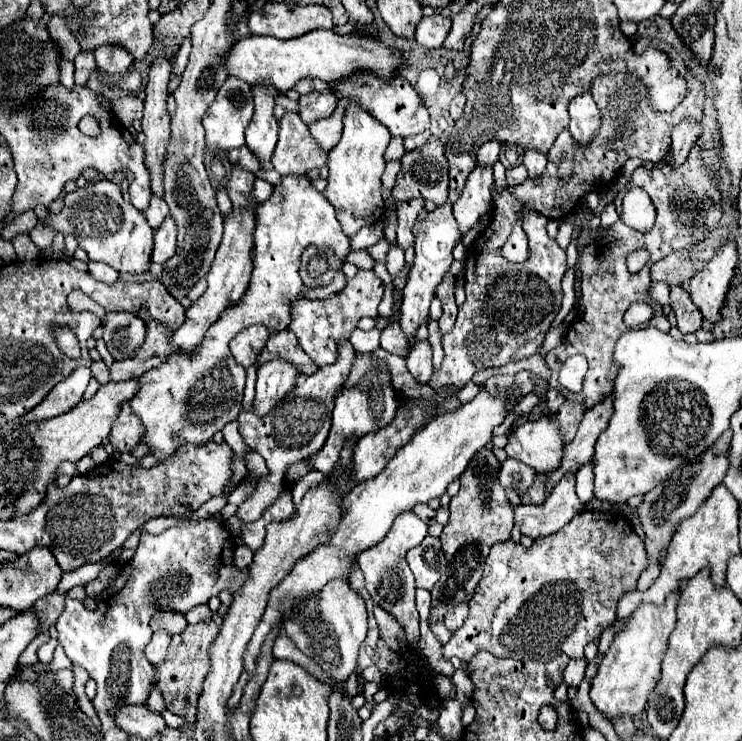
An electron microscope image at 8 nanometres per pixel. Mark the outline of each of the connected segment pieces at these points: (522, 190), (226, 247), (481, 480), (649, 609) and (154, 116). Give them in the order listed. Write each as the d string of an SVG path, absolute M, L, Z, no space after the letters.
M602 76L592 82L590 92L602 114L596 140L592 140L588 148L580 148L580 144L572 140L570 132L562 130L548 150L548 166L542 178L538 182L526 180L524 184L510 188L512 196L522 200L522 212L536 212L550 220L564 220L564 216L574 212L582 196L588 192L608 190L608 184L620 176L628 158L642 158L644 162L660 164L670 150L672 128L676 128L676 124L682 120L702 120L704 100L696 100L698 108L678 106L672 112L656 112L656 108L652 108L650 102L642 96L618 96L618 88L602 88Z
M232 210L232 214L228 214L224 218L224 236L220 242L220 248L214 256L212 268L206 274L208 280L208 288L206 292L194 300L190 304L190 308L186 308L186 318L182 322L182 326L170 336L170 342L176 350L192 354L196 350L196 346L200 346L200 342L204 340L206 330L218 320L218 316L226 310L232 308L232 304L238 304L240 298L244 296L248 284L250 284L250 272L252 272L252 248L254 248L254 216L252 212L246 210Z
M482 448L470 460L468 468L460 476L460 492L450 500L450 518L442 530L440 542L444 556L448 558L446 576L432 588L432 616L430 624L444 618L444 614L462 600L470 600L474 588L482 580L482 566L490 548L496 542L508 540L514 526L514 510L506 496L504 486L498 482L500 462L490 448Z
M678 592L674 596L668 596L664 606L640 604L628 618L628 628L614 636L614 642L610 644L610 650L600 662L598 674L594 676L590 688L590 698L596 710L604 714L608 720L616 720L622 716L634 718L640 712L644 712L648 694L654 690L658 682L660 660L666 652L668 636L676 624L676 612L674 612L676 602L678 602Z
M156 60L152 66L150 66L150 72L148 72L148 82L146 82L146 98L144 98L144 118L142 118L142 132L146 134L146 144L144 144L144 150L146 150L146 166L152 174L152 194L156 196L162 196L164 190L162 190L162 162L164 162L164 156L166 156L166 144L168 144L168 138L170 138L170 114L166 110L166 94L168 94L168 76L170 76L170 62L168 60Z

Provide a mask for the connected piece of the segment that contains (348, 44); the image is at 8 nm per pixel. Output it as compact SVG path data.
M312 30L304 36L278 40L272 36L246 36L240 38L228 54L222 58L228 76L238 76L250 86L272 84L280 92L294 88L302 78L320 78L324 82L336 82L354 70L370 70L382 78L394 74L400 66L400 56L386 48L378 38L370 36L338 36L332 30Z

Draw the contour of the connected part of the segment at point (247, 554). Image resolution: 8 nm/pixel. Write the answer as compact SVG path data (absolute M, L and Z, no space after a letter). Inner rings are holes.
M244 544L236 546L236 566L238 566L238 568L250 566L252 558L254 558L254 552L252 552L248 546L244 546Z

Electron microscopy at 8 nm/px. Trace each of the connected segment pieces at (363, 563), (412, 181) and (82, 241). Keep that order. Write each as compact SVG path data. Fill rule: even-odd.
M404 512L394 520L390 532L386 534L386 538L380 544L372 546L370 550L362 550L356 556L356 562L366 578L366 588L370 592L372 600L404 626L406 640L414 648L420 640L420 630L418 630L418 610L416 610L416 596L414 596L416 584L414 584L414 576L406 562L406 550L418 546L426 538L426 534L428 534L428 526L416 514Z
M430 136L428 142L412 152L406 152L402 156L402 168L396 178L396 186L392 188L392 200L394 204L412 200L412 198L424 198L432 200L436 206L444 204L448 200L448 162L444 156L444 142L436 136Z
M110 180L86 184L66 194L64 208L58 214L50 214L48 218L40 220L38 224L48 226L58 234L74 236L78 240L78 246L86 250L90 260L106 262L118 272L142 274L148 270L150 254L154 246L152 240L154 230L150 228L146 216L122 198L120 186L116 186Z

